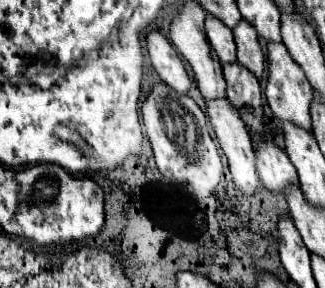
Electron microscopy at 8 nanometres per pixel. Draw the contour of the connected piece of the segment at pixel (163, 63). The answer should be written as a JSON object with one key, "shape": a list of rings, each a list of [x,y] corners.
{"shape":[[[151,30],[147,34],[147,50],[159,78],[165,84],[169,84],[175,92],[187,92],[191,86],[191,80],[185,72],[183,60],[173,48],[173,44],[159,30]]]}

